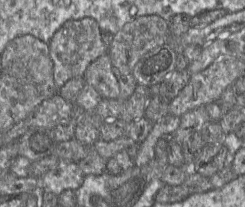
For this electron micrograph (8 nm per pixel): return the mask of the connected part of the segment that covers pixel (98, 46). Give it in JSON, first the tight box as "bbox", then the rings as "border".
{"bbox":[49,17,108,88],"border":[[[91,17],[66,21],[52,36],[49,50],[53,62],[53,77],[58,88],[72,78],[83,77],[93,61],[108,53],[108,48],[101,38],[99,24]]]}

